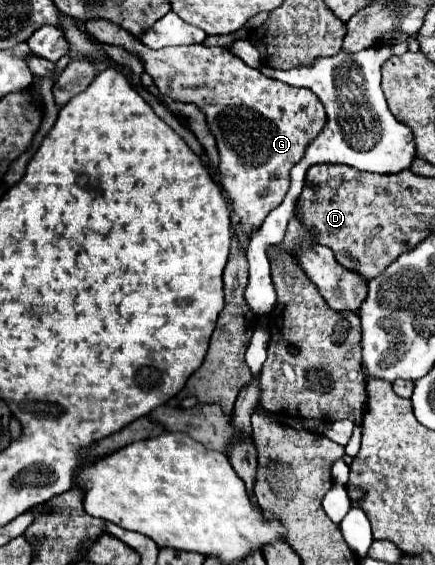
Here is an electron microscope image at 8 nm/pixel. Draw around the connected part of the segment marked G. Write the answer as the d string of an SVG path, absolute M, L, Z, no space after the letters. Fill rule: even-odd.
M97 19L95 23L85 23L85 31L99 43L119 45L139 55L163 97L195 103L205 111L221 155L221 187L243 231L255 231L263 219L279 207L289 189L293 163L305 155L311 139L323 129L327 119L323 103L309 89L297 89L265 77L225 47L181 45L155 51L139 43L129 31L123 31L123 27Z

